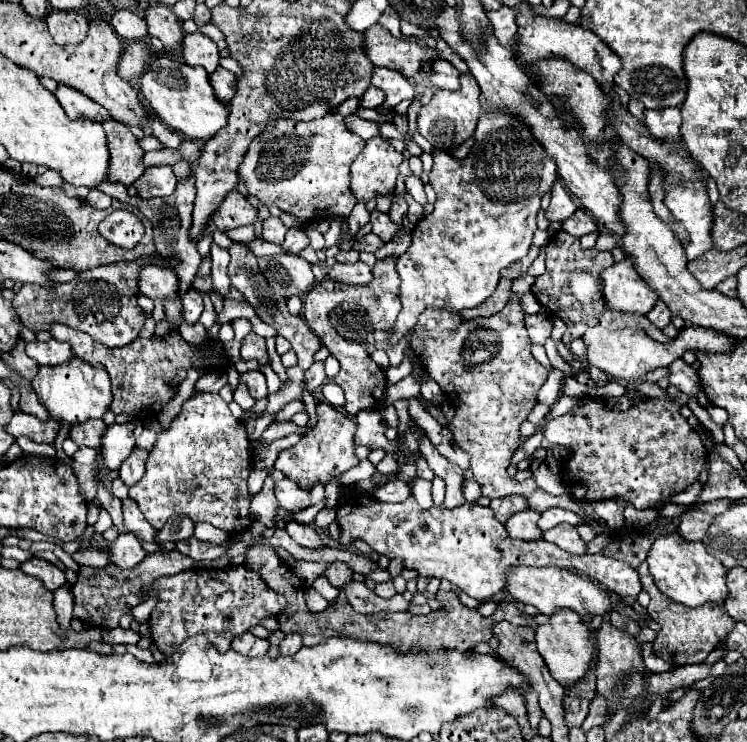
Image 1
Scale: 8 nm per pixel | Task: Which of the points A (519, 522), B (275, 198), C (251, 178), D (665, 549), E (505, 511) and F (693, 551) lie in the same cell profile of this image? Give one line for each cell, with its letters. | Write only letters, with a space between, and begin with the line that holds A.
A
B C
D F
E

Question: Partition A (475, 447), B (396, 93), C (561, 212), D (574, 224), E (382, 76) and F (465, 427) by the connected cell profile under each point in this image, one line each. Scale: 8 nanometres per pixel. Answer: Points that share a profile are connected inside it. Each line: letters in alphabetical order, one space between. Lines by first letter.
A F
B E
C
D

